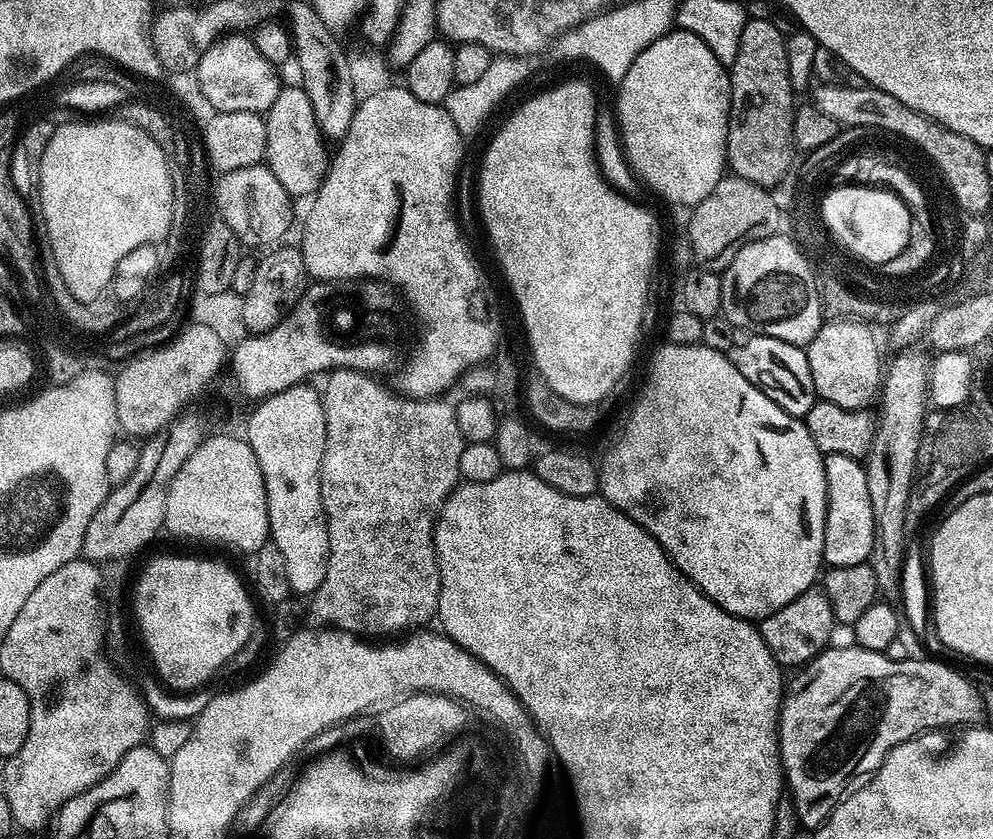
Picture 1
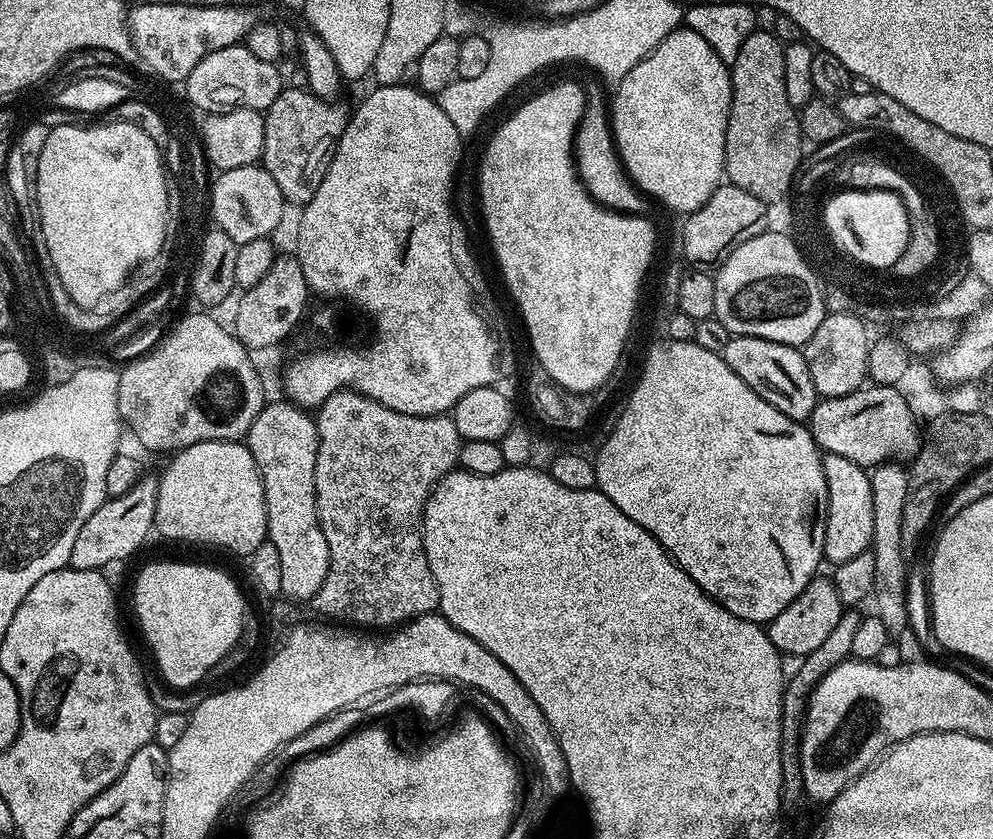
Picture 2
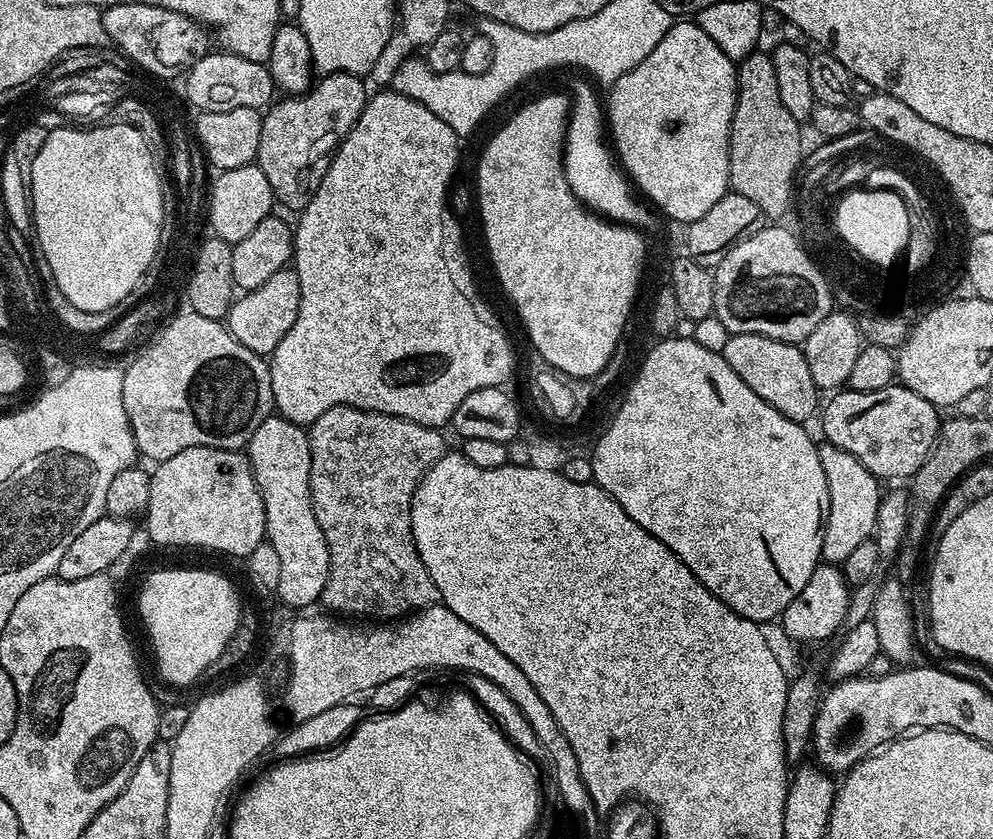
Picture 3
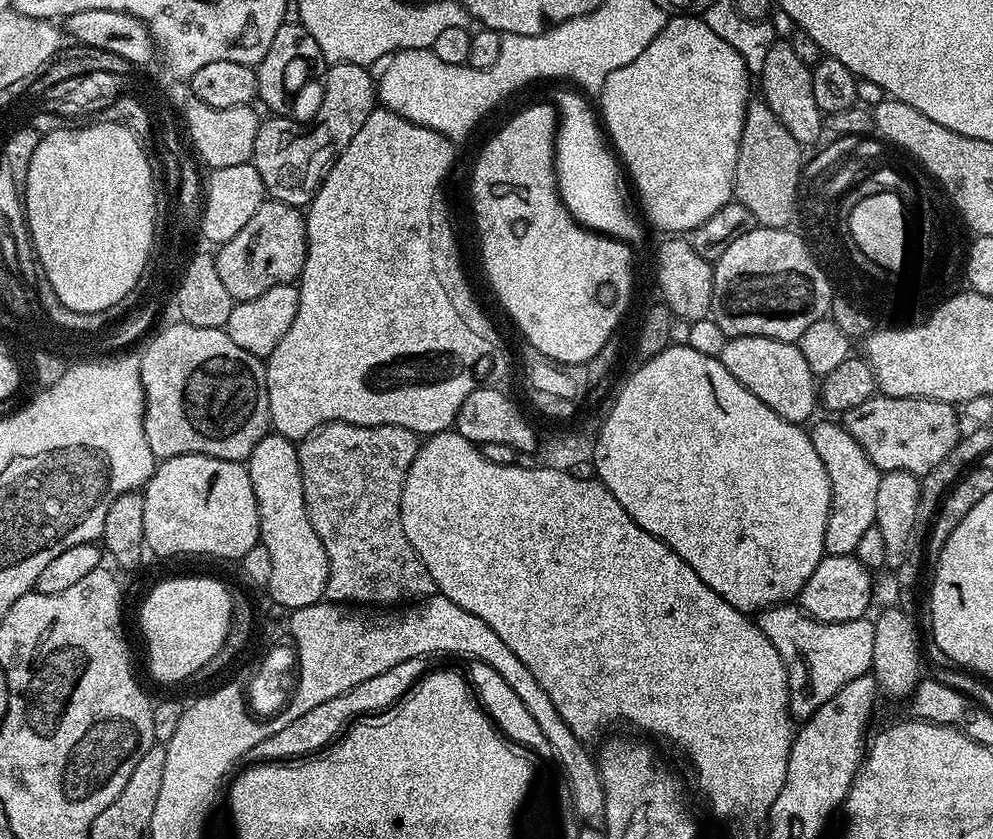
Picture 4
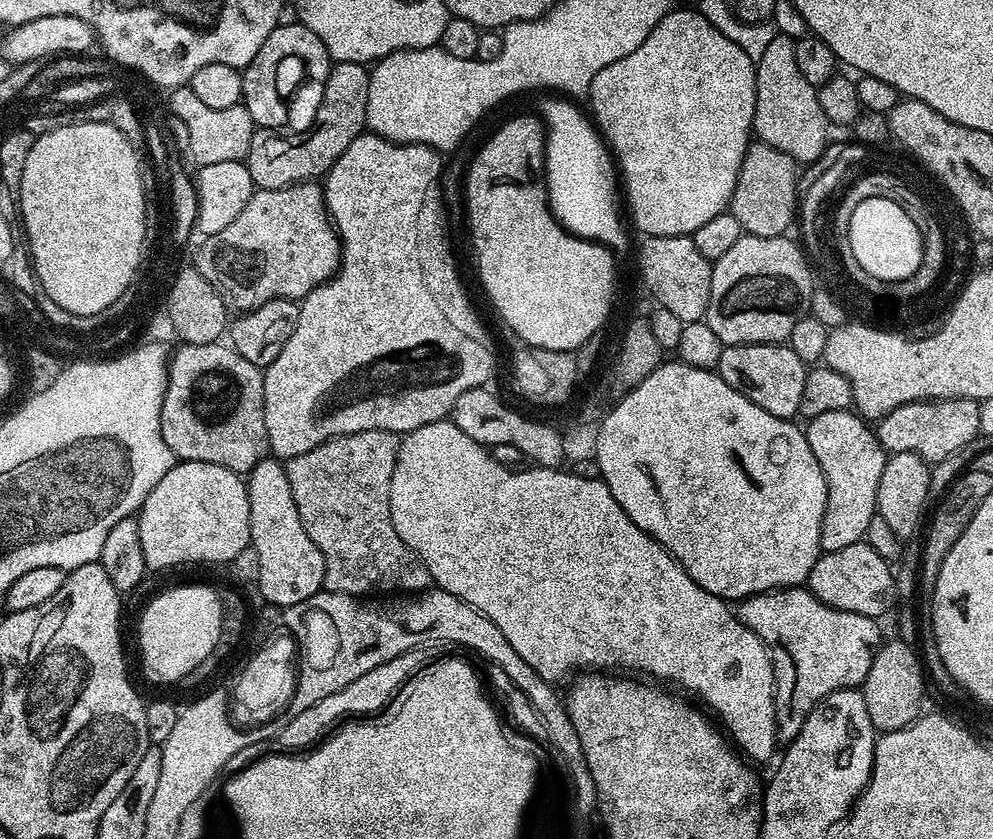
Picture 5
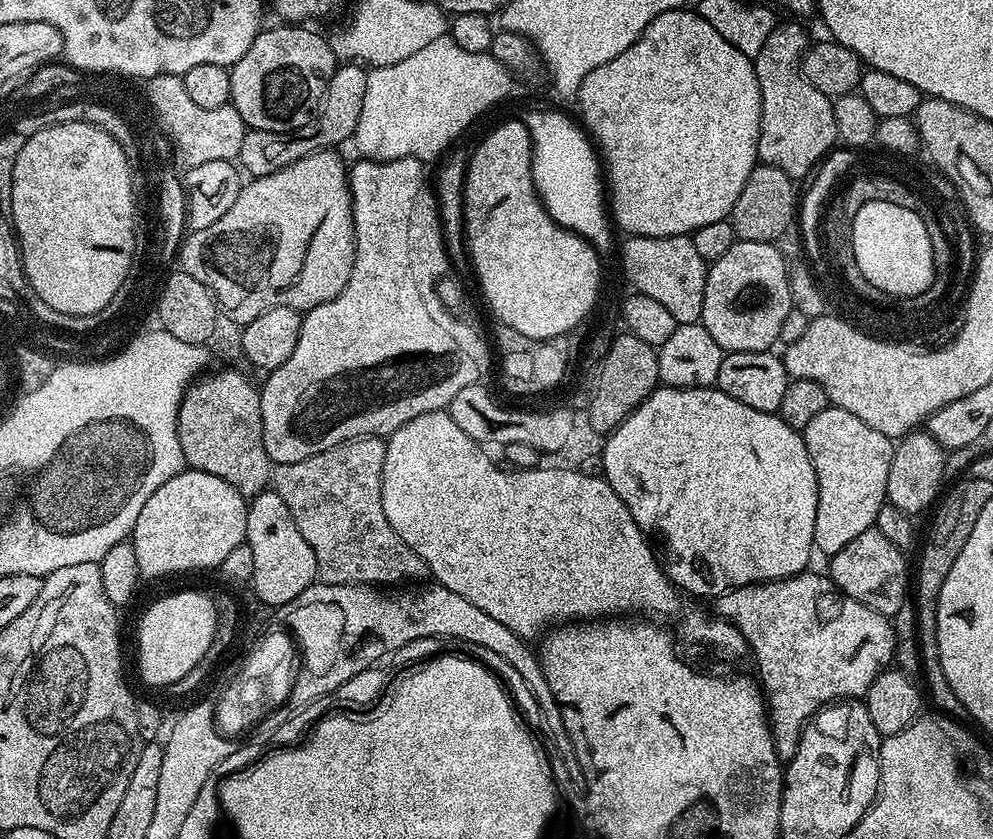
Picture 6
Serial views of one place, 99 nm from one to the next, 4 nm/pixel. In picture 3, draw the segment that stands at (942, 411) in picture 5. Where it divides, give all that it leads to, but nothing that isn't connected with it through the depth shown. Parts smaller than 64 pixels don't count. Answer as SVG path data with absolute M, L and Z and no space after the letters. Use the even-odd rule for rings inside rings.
M893 382L882 390L840 390L833 396L836 397L825 408L823 405L818 416L823 439L846 450L846 454L854 454L881 481L907 481L932 453L936 437L940 435L942 416L935 404L926 402L914 390Z

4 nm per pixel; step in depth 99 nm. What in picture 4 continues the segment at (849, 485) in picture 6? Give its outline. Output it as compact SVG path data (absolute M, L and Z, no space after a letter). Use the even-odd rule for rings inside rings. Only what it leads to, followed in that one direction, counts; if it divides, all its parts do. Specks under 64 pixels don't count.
M818 420L811 425L810 435L814 442L814 451L818 458L822 458L822 466L826 466L832 491L824 550L829 556L851 556L855 553L862 534L866 534L866 530L875 525L877 491L882 473L874 466L874 462L870 462L870 458L866 458L866 450L862 450L862 446L854 442L843 423Z

